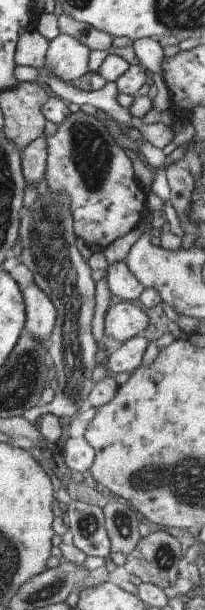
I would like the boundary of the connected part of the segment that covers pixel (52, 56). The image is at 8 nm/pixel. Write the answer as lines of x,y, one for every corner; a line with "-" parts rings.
58,34
48,42
43,68
39,68
39,72
57,76
63,82
77,80
88,71
89,51
79,40

